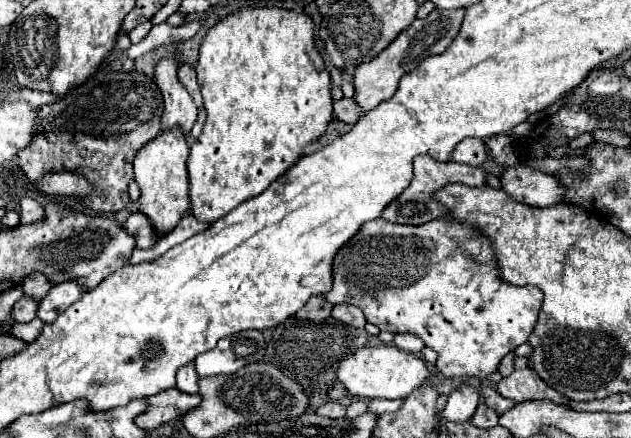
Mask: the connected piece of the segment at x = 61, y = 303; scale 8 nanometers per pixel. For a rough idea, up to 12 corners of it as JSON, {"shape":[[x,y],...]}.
{"shape":[[75,281],[53,285],[36,315],[53,321],[81,297]]}

